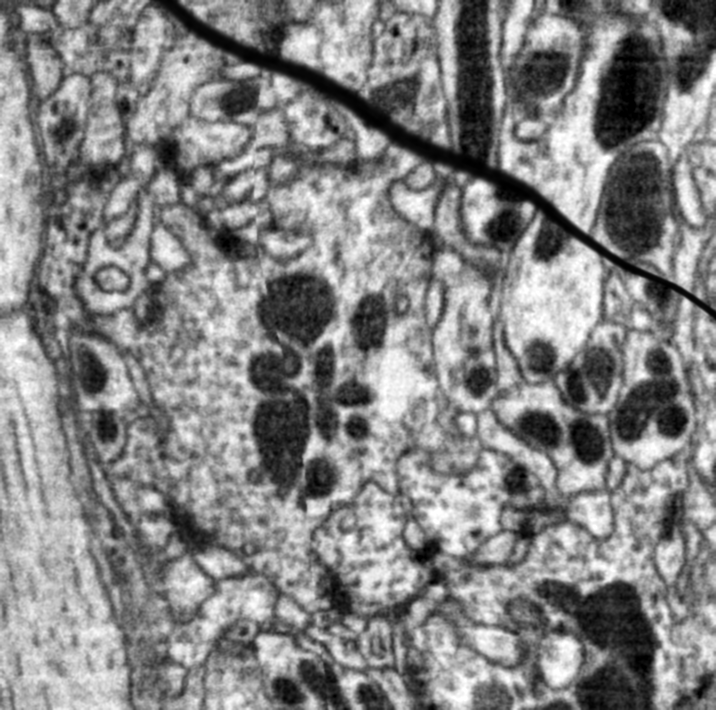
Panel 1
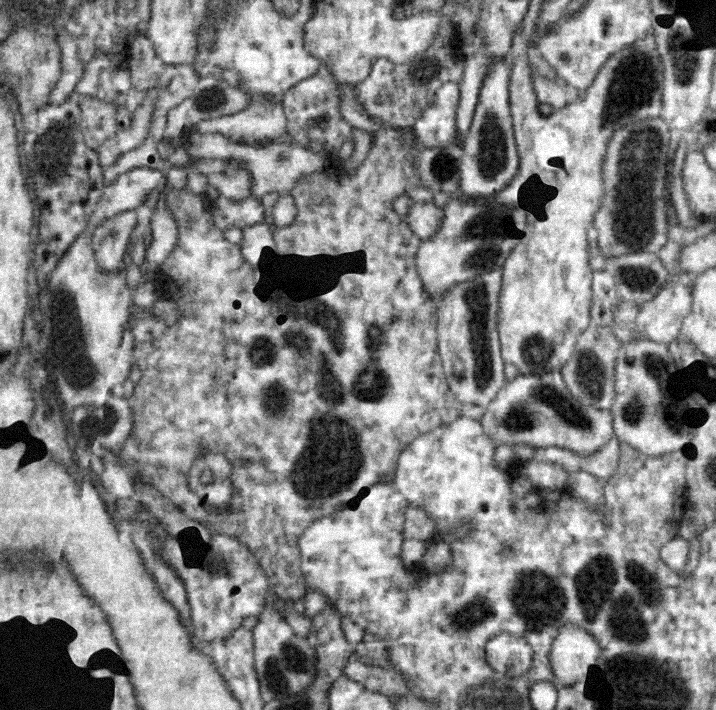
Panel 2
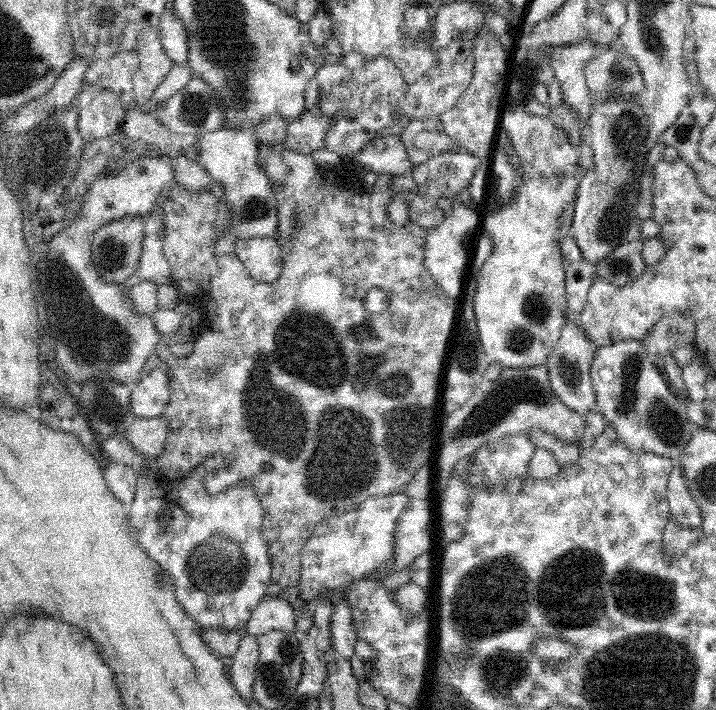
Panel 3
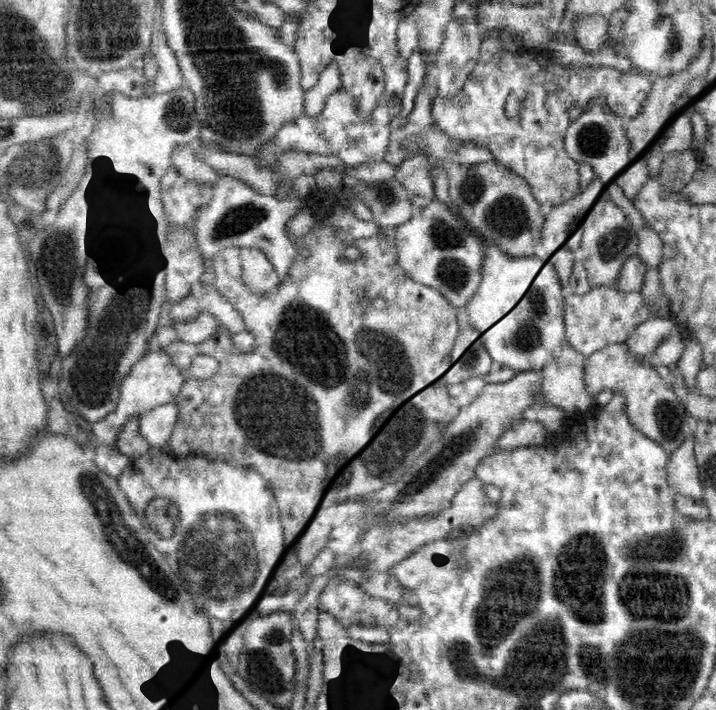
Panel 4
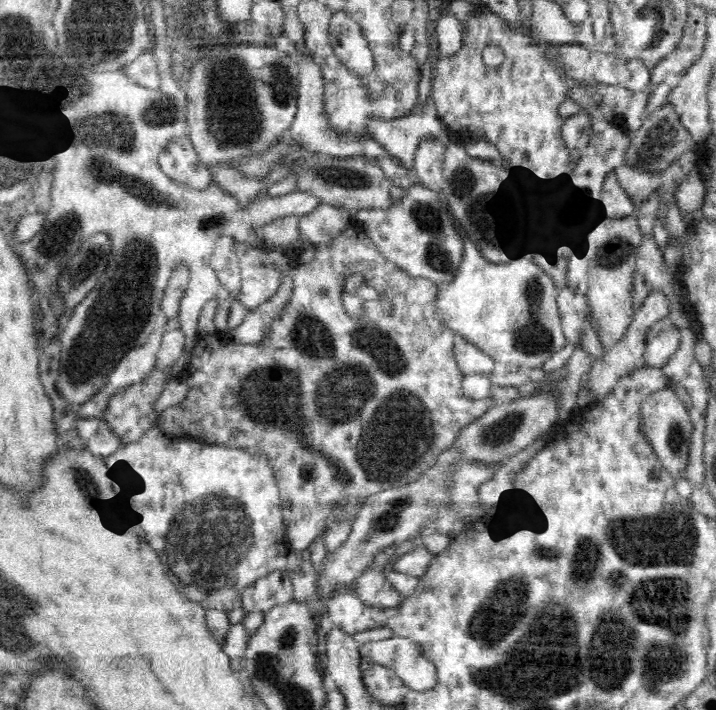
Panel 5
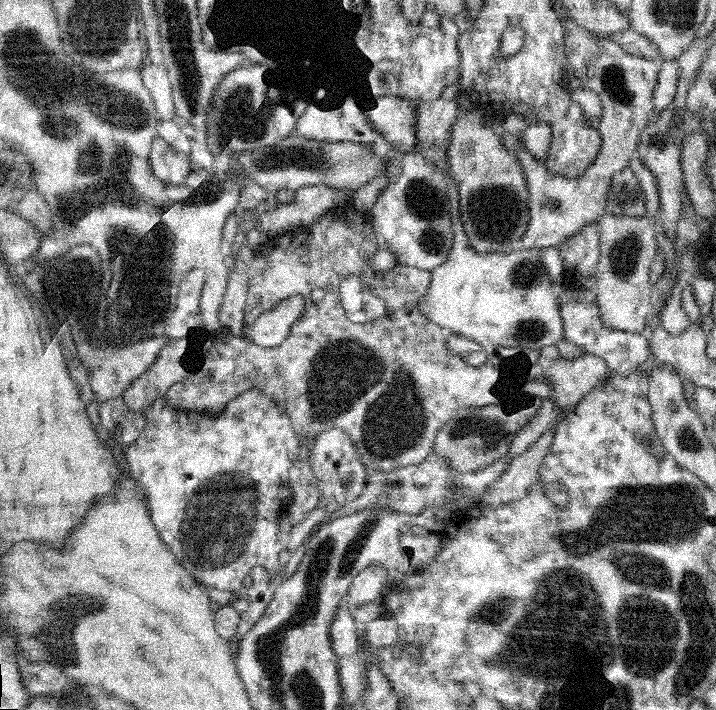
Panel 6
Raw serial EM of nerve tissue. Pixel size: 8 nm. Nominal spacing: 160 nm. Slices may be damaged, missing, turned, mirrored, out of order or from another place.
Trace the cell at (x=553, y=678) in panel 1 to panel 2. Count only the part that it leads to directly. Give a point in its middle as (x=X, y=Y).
(x=574, y=654)

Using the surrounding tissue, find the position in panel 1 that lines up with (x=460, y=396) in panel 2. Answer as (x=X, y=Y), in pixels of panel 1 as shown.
(x=453, y=391)

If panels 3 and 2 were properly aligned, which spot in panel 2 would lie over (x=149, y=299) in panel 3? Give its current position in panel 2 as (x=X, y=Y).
(x=147, y=285)

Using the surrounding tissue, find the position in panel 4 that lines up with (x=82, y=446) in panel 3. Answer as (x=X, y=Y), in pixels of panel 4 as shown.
(x=71, y=445)

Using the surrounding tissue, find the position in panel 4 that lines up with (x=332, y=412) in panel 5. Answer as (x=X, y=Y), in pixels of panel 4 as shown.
(x=338, y=417)

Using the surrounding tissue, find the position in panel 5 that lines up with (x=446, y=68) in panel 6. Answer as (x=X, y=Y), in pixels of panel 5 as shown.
(x=428, y=89)

